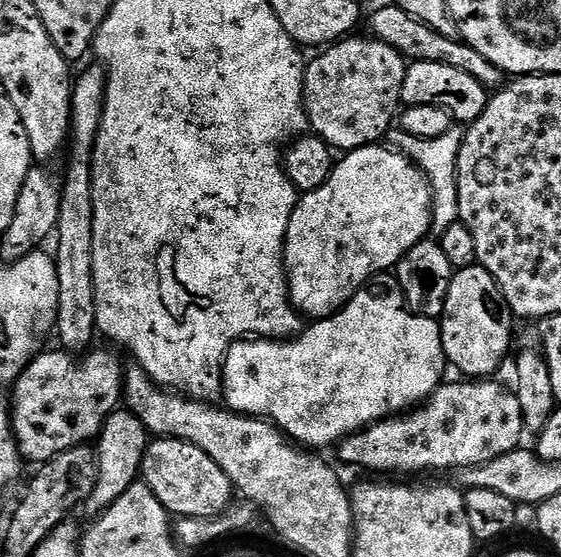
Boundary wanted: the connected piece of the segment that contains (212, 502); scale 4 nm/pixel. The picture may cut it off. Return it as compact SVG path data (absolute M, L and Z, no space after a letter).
M159 437L147 444L140 481L150 488L156 499L160 499L167 513L178 519L221 517L231 508L230 500L236 497L228 475L204 450L175 437Z

